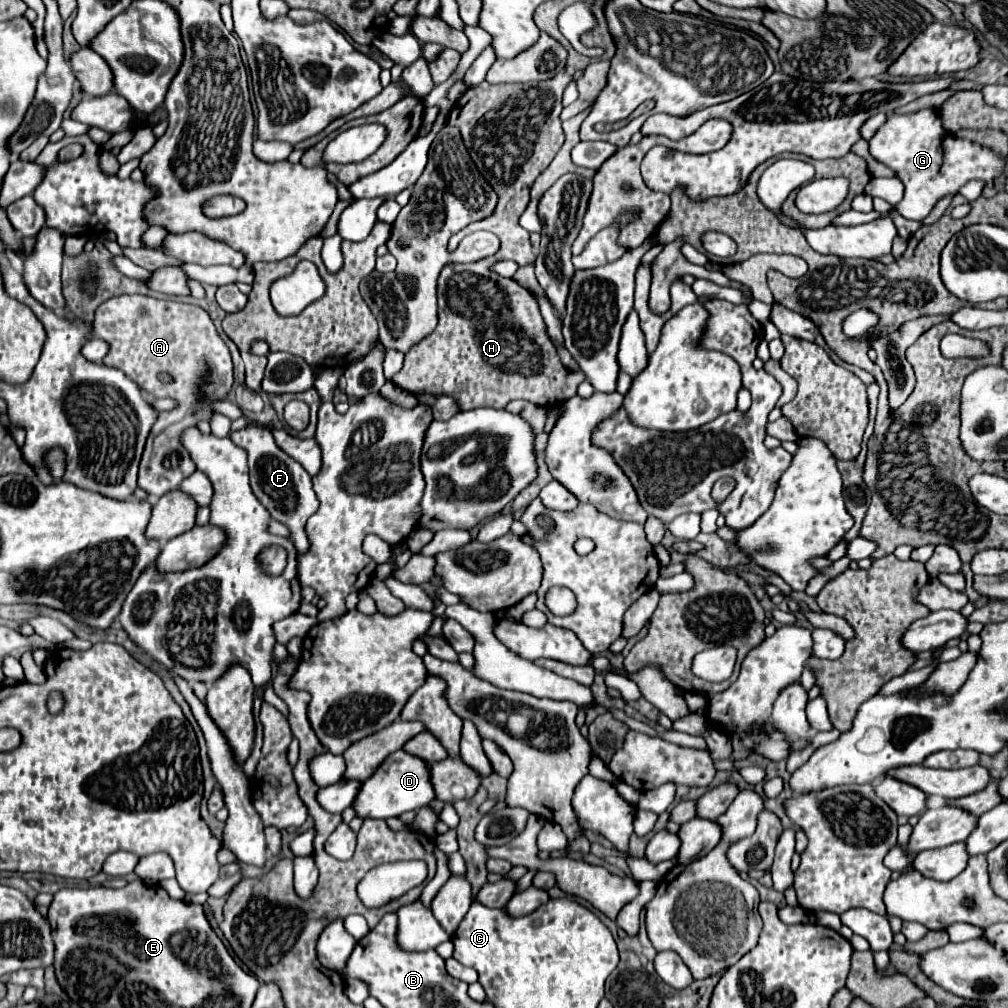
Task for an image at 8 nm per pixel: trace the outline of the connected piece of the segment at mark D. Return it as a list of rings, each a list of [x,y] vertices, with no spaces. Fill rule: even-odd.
[[[397,750],[391,754],[375,774],[363,782],[359,790],[359,798],[355,798],[355,810],[361,818],[391,818],[401,816],[405,810],[419,810],[429,806],[435,800],[435,790],[431,784],[431,766],[405,750]]]

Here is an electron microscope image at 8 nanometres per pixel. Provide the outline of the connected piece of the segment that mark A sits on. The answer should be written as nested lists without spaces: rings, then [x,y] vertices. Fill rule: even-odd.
[[[121,294],[103,302],[95,312],[93,330],[93,338],[101,338],[111,346],[103,364],[123,370],[127,378],[155,398],[175,398],[179,402],[179,408],[173,412],[159,414],[139,466],[139,488],[153,498],[161,498],[169,490],[179,488],[181,482],[195,472],[195,464],[181,446],[179,436],[199,420],[209,420],[213,414],[209,404],[213,400],[223,400],[231,390],[231,354],[203,308],[143,294]],[[159,372],[169,372],[175,382],[163,384],[157,378]]]

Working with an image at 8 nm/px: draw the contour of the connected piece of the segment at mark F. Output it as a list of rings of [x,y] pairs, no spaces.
[[[247,424],[245,428],[231,432],[229,438],[239,448],[243,448],[249,456],[249,476],[251,476],[253,494],[269,510],[273,520],[285,524],[291,530],[291,542],[295,544],[297,552],[301,554],[303,550],[307,550],[307,536],[305,536],[303,526],[309,520],[309,516],[313,516],[319,508],[319,500],[313,492],[311,476],[297,460],[293,460],[289,454],[285,454],[277,446],[269,428],[259,428],[255,424]]]

